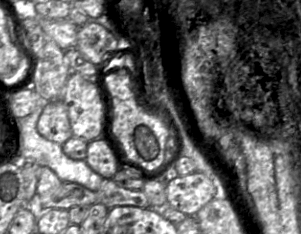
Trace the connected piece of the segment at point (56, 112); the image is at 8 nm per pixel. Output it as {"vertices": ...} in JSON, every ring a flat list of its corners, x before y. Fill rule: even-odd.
{"vertices":[[61,98,44,101,44,109,37,122,37,130,47,140,61,145,73,137,67,106]]}

